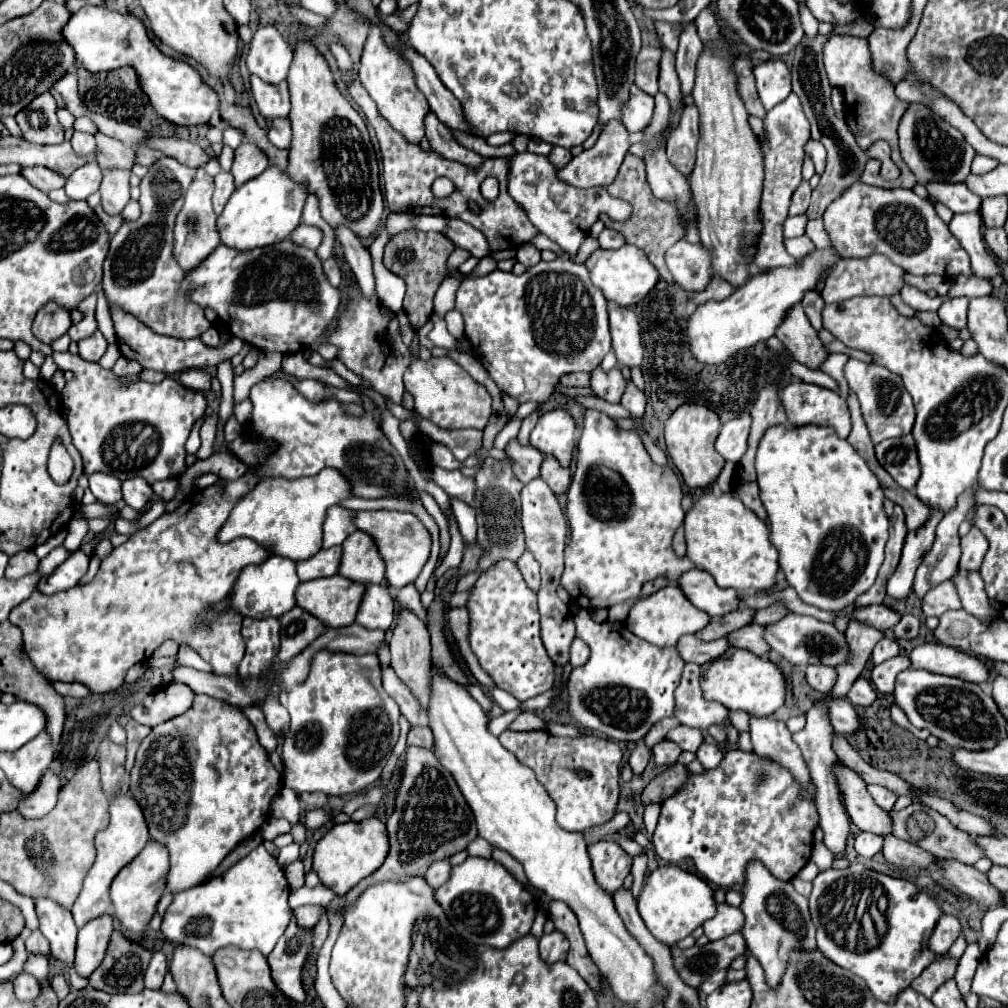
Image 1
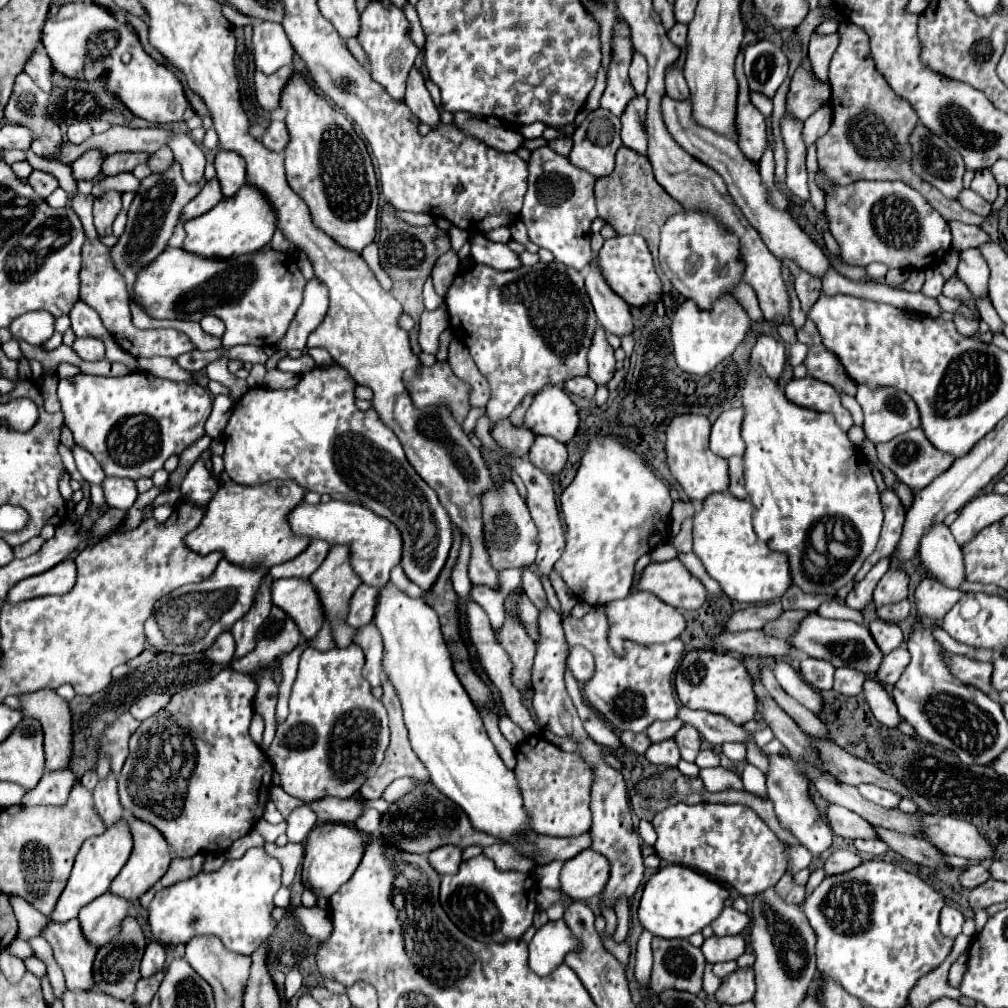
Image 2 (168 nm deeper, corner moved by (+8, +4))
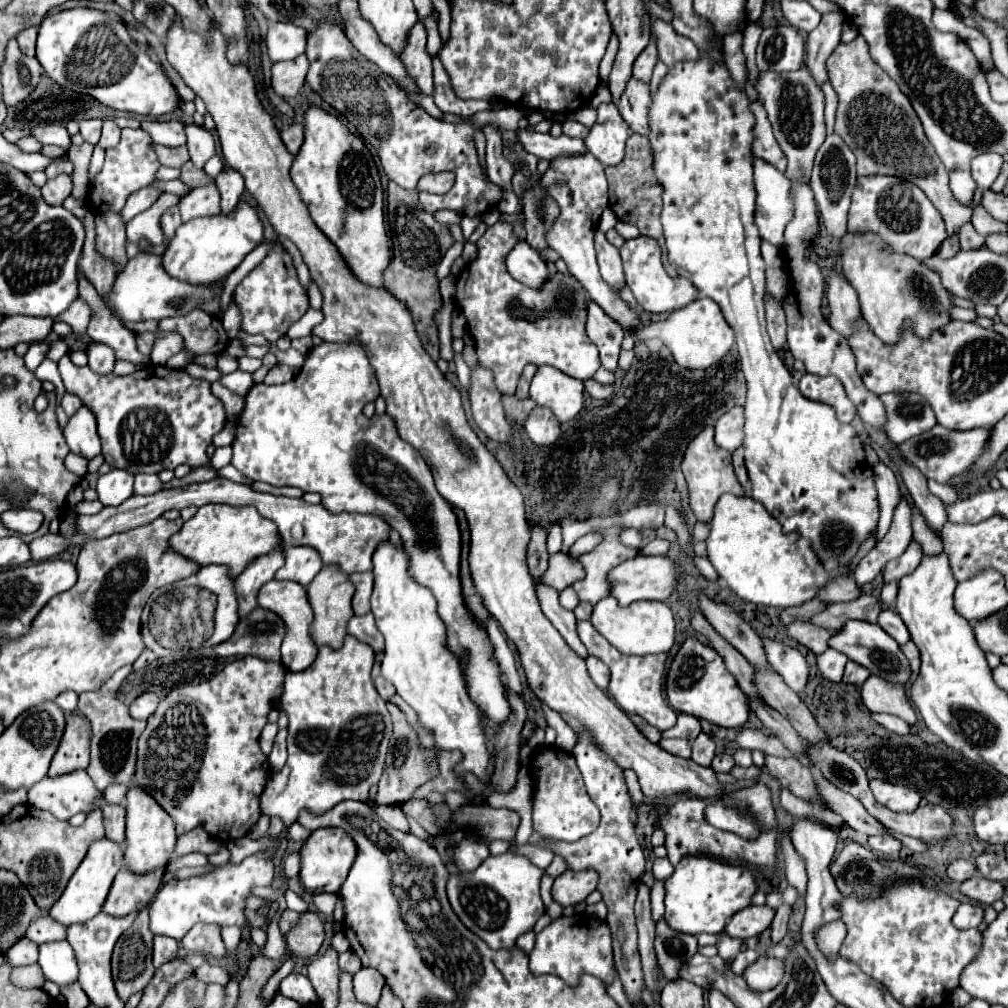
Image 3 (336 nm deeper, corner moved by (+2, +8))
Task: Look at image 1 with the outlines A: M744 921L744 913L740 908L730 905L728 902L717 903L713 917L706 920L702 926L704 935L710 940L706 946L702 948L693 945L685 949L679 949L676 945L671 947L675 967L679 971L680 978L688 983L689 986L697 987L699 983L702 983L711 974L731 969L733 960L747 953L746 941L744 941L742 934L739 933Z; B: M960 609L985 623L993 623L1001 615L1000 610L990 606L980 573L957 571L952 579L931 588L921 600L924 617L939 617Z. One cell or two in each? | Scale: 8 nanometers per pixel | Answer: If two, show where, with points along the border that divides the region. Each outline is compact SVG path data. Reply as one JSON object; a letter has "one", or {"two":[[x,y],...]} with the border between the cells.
{"A":{"two":[[738,932],[734,931],[719,939],[710,941]]},"B":{"two":[[952,579],[957,594],[963,608]]}}

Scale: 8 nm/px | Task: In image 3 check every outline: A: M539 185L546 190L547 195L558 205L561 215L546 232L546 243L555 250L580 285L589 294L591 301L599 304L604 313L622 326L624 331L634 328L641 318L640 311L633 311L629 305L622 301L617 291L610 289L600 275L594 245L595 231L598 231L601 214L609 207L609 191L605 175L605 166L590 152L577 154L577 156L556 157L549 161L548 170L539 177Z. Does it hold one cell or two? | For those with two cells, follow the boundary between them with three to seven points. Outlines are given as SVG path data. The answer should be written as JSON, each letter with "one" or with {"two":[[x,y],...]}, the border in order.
{"A":"one"}

